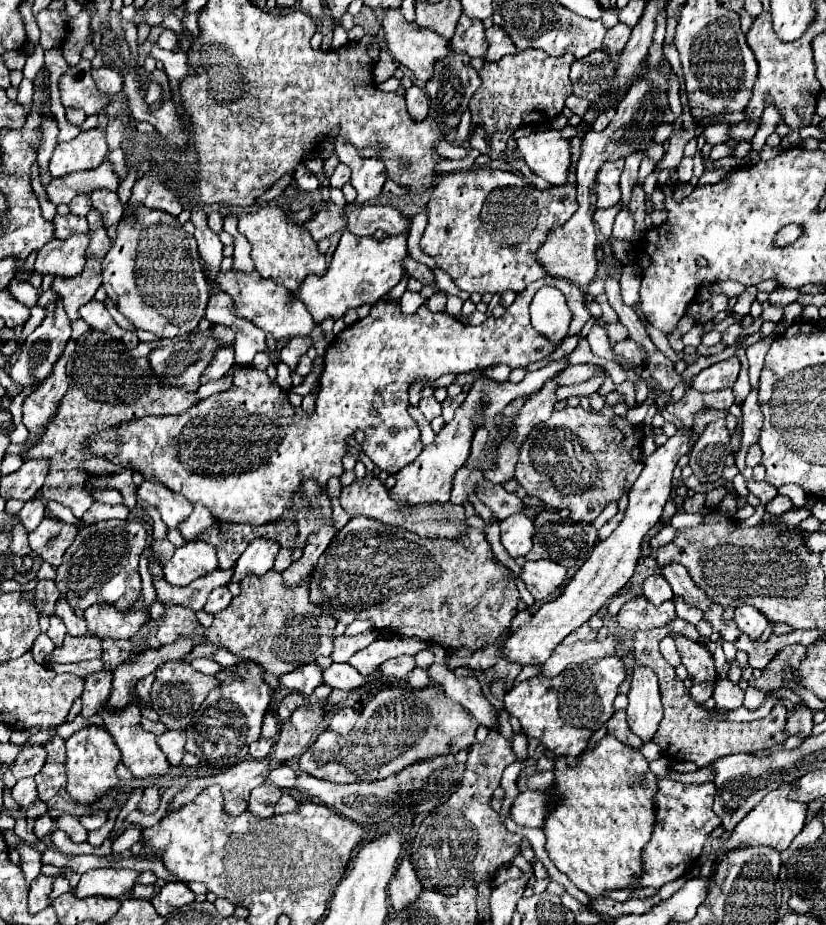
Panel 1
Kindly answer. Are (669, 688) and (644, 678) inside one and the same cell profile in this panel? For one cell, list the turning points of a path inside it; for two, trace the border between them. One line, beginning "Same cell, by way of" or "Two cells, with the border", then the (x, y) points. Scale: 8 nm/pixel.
Two cells, with the border (635, 666), (649, 667), (656, 674), (659, 681), (663, 719), (654, 735), (653, 741)

